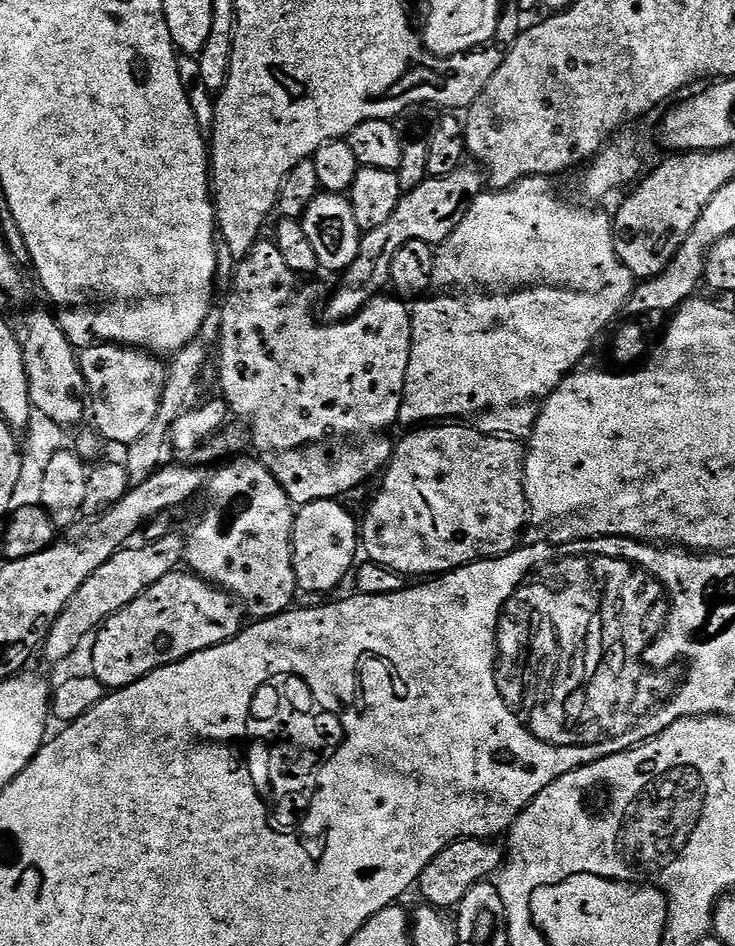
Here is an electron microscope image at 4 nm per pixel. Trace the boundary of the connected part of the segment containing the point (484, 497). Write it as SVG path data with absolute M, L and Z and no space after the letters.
M440 422L435 426L420 426L409 432L412 432L409 436L395 441L392 458L382 472L384 481L380 484L380 493L373 498L364 520L362 516L363 555L368 555L365 557L371 563L381 564L390 570L401 572L405 578L436 578L443 573L452 572L456 568L473 564L475 560L491 560L494 556L504 556L507 552L514 551L521 543L520 535L523 532L525 535L530 524L528 498L524 489L525 445L519 439L509 438L504 434L489 434L479 427L469 426L464 422Z

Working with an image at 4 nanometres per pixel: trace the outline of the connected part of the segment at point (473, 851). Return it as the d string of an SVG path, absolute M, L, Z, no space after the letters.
M454 840L443 845L444 848L424 869L418 872L420 900L439 910L449 910L463 905L466 894L475 884L485 883L501 871L506 852L499 843L492 840Z

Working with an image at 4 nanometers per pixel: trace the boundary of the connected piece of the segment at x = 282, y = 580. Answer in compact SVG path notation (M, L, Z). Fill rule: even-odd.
M256 458L244 459L229 459L211 473L202 496L204 509L201 510L196 525L186 532L184 560L187 567L201 580L207 580L209 584L219 586L235 596L249 617L281 616L293 607L292 599L298 596L292 561L292 523L296 512L292 499L286 494L286 490L282 490L266 465Z

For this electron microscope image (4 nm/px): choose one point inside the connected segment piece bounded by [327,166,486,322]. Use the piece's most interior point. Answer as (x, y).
(431, 212)

